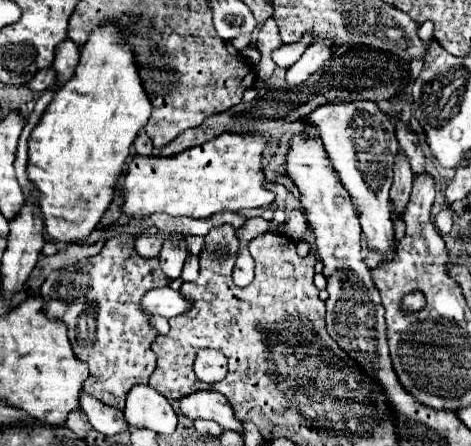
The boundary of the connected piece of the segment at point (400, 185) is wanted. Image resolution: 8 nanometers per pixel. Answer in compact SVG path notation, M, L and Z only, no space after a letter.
M403 152L397 154L393 174L395 174L395 178L393 178L393 186L391 186L389 196L391 196L391 202L395 204L395 210L403 212L405 206L407 206L409 194L411 194L411 184L413 184L411 164L409 164L409 158Z

